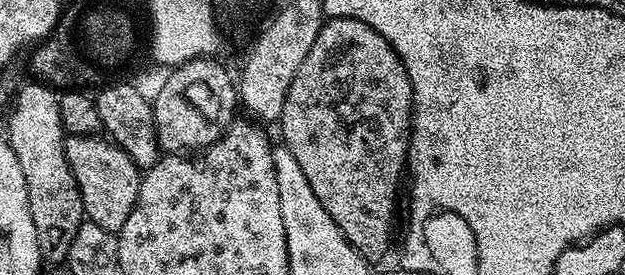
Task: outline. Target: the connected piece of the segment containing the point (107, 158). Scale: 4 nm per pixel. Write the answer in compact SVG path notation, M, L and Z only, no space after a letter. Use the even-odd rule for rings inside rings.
M98 134L67 135L66 157L80 190L85 219L117 234L124 222L128 222L128 214L132 214L136 206L142 177L140 169L120 145L109 138L101 140L100 137Z

